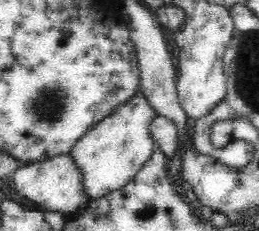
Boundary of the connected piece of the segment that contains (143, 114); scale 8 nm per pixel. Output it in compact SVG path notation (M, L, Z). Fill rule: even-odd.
M138 94L128 104L118 106L109 118L90 129L72 147L69 160L79 174L79 185L85 196L96 200L126 186L141 166L148 162L155 151L148 133L148 124L152 118L156 118L156 113L149 108L145 98Z

